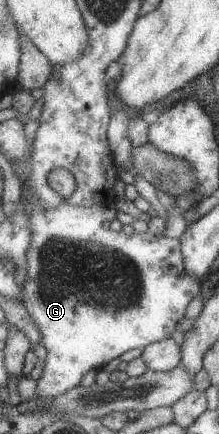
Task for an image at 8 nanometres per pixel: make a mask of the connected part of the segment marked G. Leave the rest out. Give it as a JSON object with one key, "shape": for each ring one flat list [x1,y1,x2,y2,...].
{"shape":[[108,198,108,202,100,202,96,206,72,206,72,204,58,206,58,208,48,208,42,206,34,200,34,206,30,208,30,228,34,230,34,238,32,238,32,246,28,252,28,282,24,284,24,304,30,312,36,326,40,328,42,334,42,345,45,349,46,356,42,373,36,380,36,391,42,394,42,398,58,398,64,392,70,392,74,386,77,386,82,377,88,370,102,369,107,362,114,360,124,352,135,348,144,348,148,344,166,340,171,337,174,330,177,330,177,322,185,316,185,309,188,302,199,295,200,285,196,282,196,278,192,278,190,274,184,272,182,256,180,254,180,244,178,239,173,237,154,236,149,232,142,234,133,233,126,236,124,232,112,232,112,230,101,226,102,222,111,222,116,215,114,201]]}

